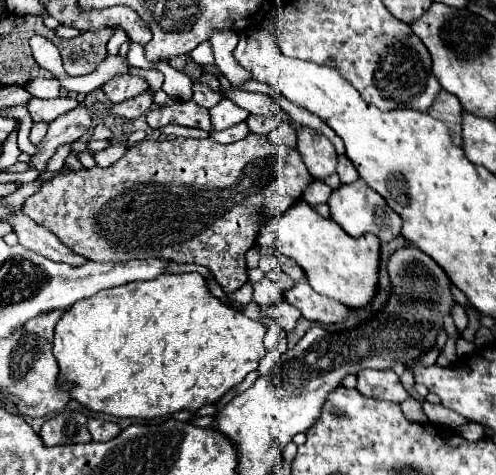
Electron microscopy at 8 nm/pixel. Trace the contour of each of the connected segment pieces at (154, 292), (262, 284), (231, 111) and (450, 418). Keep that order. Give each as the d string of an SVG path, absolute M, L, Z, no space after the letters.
M195 272L193 274L161 274L153 280L137 280L137 282L127 282L123 286L115 286L109 290L101 290L101 294L97 294L93 298L83 298L81 302L73 304L55 326L53 354L59 364L59 380L63 384L71 384L69 394L81 406L85 406L93 412L111 414L117 418L159 418L159 416L173 414L179 410L199 410L205 404L217 402L227 390L241 384L249 372L257 370L259 360L265 356L265 346L263 346L265 332L267 332L265 324L247 318L241 310L237 310L233 306L225 306L221 300L211 296L211 292L205 284L205 278L201 274L195 274Z
M263 278L259 282L253 284L253 302L257 306L271 306L275 302L279 302L283 298L283 294L279 292L277 284L271 278Z
M225 98L221 104L217 104L217 108L211 110L211 124L213 124L211 130L227 130L239 122L245 122L247 116L249 116L247 110L237 108Z
M421 402L423 412L425 412L428 421L434 425L450 427L452 429L469 422L465 417L453 410L447 409L442 405L435 405L427 402Z

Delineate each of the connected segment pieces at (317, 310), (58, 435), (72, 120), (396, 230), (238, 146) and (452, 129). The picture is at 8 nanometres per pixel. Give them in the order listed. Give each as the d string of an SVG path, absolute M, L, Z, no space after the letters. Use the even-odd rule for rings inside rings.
M301 280L295 284L293 290L285 294L285 300L301 310L301 314L319 324L339 324L349 316L349 308L343 306L341 302L335 302L331 298L325 298L311 290L311 286Z
M61 412L53 418L49 418L41 430L39 436L45 446L57 446L57 444L77 444L77 442L89 442L91 434L87 430L87 416L79 412Z
M79 104L77 108L59 116L55 122L49 124L47 136L43 138L43 142L37 146L37 152L29 160L29 168L35 168L41 174L47 168L49 158L61 144L79 140L89 128L91 128L91 114L85 104Z
M355 180L351 184L341 184L337 190L331 192L331 198L327 200L331 218L349 234L349 236L361 236L361 234L375 234L381 242L389 242L401 234L401 218L397 212L389 208L389 204L383 200L381 194L371 190L363 180Z
M249 134L243 140L231 142L231 144L219 144L213 138L207 140L189 140L189 138L171 138L171 140L143 140L143 144L135 144L127 148L125 156L117 160L109 168L91 168L91 170L79 170L79 172L59 172L51 180L43 182L39 192L29 196L23 206L23 214L33 218L37 224L45 224L69 250L73 250L79 256L85 256L87 260L93 262L127 262L127 260L137 260L137 258L159 258L159 260L173 260L173 262L193 262L201 264L211 270L213 278L219 282L225 294L233 294L237 288L241 288L247 282L247 264L245 264L245 252L255 244L261 218L263 214L269 218L279 218L283 216L295 202L301 200L303 190L309 186L311 174L305 168L299 152L295 148L279 146L271 142L267 136L259 134Z
M441 90L433 102L433 106L427 110L429 116L441 120L449 128L449 136L453 144L461 146L461 104L453 94L447 90Z

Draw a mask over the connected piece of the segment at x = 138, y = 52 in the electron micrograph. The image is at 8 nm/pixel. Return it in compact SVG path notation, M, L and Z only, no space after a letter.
M131 42L131 50L129 50L129 54L127 54L127 62L129 62L131 66L137 66L137 68L149 68L149 66L151 66L149 62L145 62L143 46L141 46L141 44L135 44L135 42Z

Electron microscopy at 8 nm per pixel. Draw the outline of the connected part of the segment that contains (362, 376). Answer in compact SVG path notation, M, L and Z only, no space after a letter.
M363 368L357 372L357 390L367 398L405 402L407 390L399 382L399 376L393 370L369 370Z

